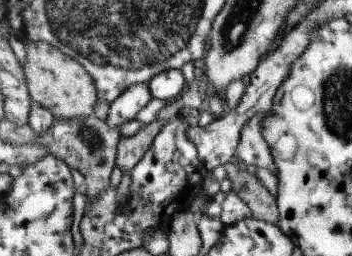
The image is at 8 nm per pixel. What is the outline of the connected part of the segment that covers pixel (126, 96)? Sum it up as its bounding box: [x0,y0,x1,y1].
[106,83,152,128]

